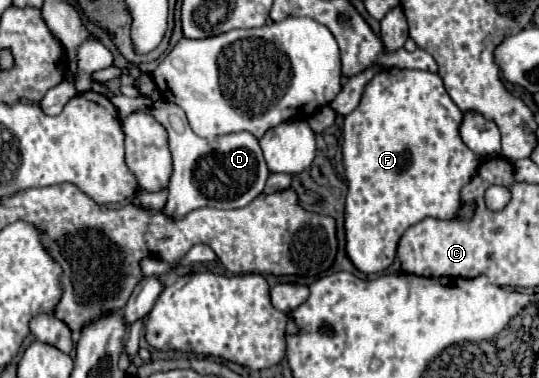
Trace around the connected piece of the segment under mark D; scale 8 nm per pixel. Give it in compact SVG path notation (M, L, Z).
M117 94L111 98L113 106L117 108L119 116L125 118L131 112L147 112L163 124L169 136L169 150L173 156L173 172L169 180L169 198L165 212L171 216L185 216L195 208L243 208L251 200L255 200L267 182L269 168L265 164L259 140L251 136L251 132L237 132L227 136L215 136L215 138L201 138L197 136L189 122L185 112L163 98L159 100L147 100L143 98L127 98L123 94Z

